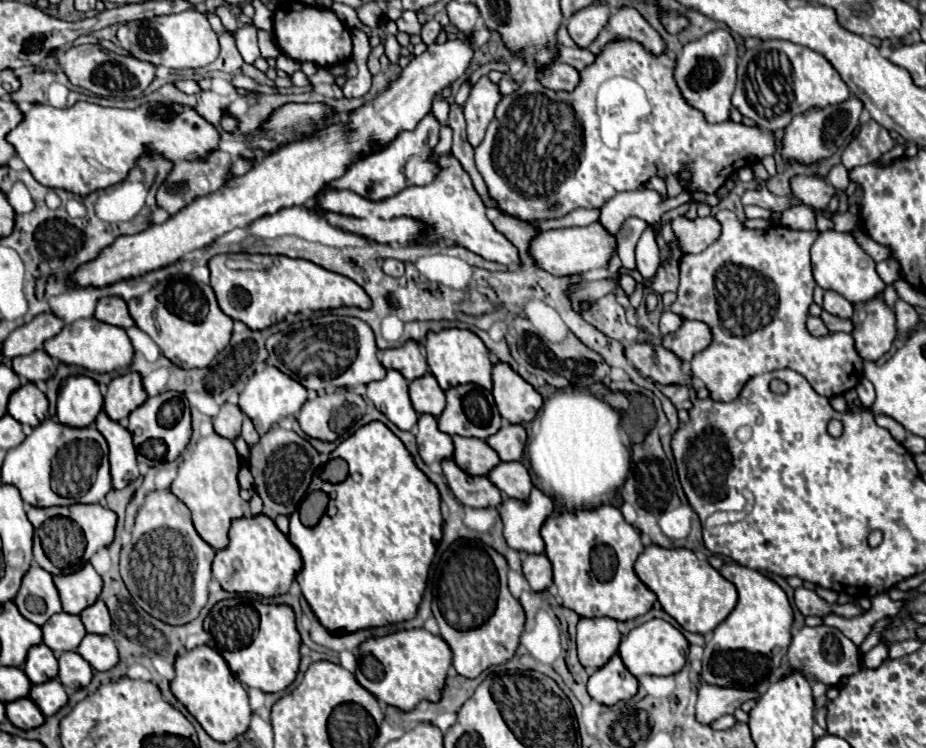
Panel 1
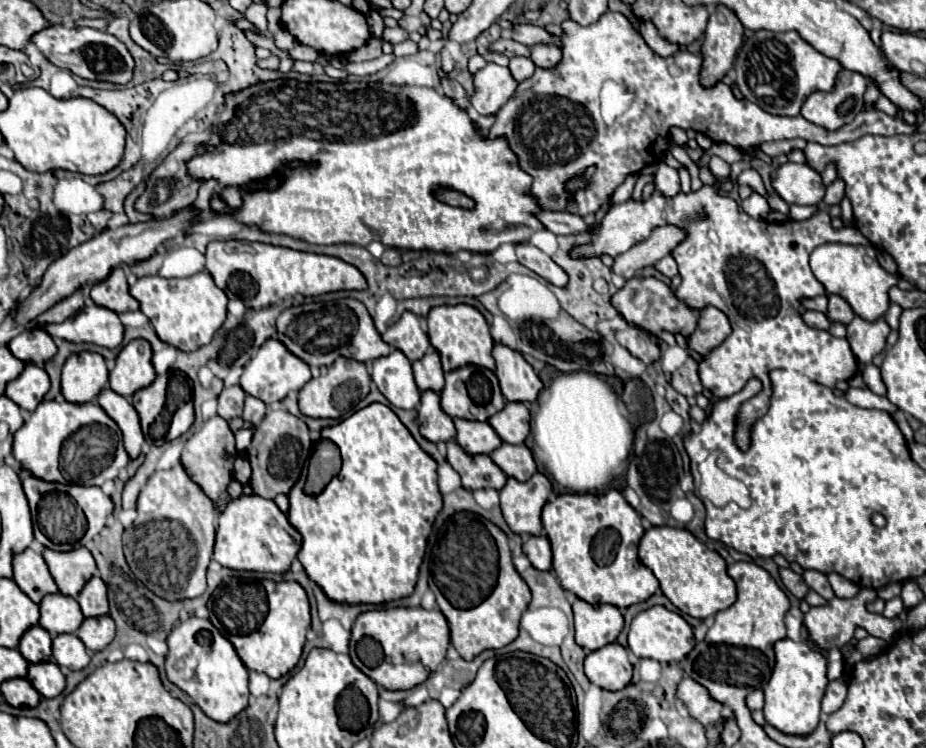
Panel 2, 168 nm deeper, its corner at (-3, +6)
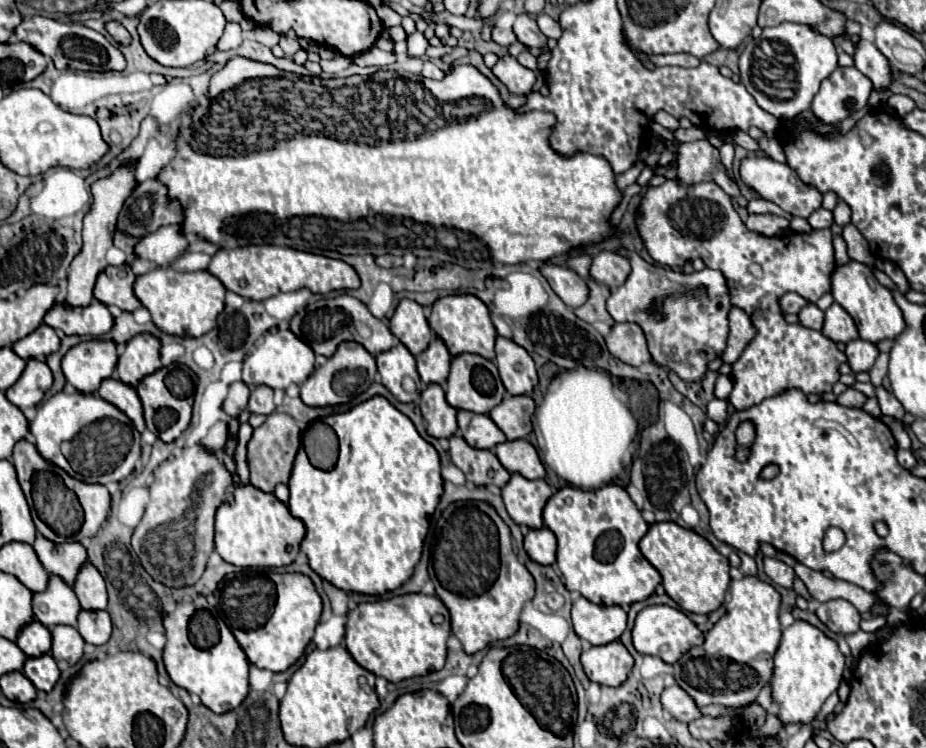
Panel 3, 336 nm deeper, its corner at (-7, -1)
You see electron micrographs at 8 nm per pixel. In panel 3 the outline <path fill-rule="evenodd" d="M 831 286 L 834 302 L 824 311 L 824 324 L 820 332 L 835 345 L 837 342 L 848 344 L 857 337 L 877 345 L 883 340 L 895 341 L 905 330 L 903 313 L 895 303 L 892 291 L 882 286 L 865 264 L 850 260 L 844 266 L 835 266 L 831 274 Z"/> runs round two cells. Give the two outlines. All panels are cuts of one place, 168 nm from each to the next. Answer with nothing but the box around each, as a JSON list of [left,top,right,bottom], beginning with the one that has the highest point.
[[830,260,906,345],[820,301,859,345]]

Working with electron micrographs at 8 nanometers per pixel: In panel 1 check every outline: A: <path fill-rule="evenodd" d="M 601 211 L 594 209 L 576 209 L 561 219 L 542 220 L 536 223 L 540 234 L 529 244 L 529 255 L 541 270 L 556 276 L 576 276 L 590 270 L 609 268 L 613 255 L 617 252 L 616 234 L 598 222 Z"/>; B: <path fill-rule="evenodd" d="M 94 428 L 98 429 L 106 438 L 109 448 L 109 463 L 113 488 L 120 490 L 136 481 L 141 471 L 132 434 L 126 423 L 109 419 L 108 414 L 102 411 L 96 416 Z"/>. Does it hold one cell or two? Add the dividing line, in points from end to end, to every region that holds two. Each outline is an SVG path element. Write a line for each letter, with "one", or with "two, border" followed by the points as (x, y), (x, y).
A: two, border (597, 221), (584, 225), (552, 228), (541, 232)
B: one

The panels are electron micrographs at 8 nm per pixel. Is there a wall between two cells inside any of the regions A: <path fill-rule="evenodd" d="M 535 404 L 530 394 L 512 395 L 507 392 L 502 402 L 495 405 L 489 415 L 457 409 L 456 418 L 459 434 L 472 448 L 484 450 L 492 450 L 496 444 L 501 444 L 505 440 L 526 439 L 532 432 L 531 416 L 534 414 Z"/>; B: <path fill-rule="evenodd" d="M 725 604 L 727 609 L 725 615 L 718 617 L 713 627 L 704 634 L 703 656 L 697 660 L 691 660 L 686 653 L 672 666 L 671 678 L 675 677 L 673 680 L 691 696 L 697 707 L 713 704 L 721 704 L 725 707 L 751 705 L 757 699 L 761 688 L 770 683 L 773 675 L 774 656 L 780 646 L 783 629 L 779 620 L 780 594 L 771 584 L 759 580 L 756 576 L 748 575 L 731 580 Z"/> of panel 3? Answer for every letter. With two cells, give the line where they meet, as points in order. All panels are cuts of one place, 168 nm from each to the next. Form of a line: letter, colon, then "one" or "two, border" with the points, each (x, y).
A: two, border (488, 415), (498, 427), (507, 439)
B: one

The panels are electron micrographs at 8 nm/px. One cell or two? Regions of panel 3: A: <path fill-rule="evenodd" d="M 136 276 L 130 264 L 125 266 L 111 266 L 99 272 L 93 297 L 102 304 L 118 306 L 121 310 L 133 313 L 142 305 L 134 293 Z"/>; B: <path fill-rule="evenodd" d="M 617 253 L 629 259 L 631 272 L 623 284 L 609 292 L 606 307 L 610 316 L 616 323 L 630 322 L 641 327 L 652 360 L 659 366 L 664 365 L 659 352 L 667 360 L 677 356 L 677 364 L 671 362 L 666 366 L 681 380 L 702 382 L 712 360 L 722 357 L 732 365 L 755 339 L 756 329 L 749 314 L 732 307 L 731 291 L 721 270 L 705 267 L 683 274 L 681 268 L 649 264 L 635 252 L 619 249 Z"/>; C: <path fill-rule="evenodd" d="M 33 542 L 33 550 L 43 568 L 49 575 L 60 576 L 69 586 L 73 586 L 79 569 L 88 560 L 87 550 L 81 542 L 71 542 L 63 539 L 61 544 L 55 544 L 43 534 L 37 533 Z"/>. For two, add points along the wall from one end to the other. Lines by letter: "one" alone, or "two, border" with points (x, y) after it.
A: one
B: two, border (732, 307), (727, 315), (729, 331), (722, 356)
C: one

